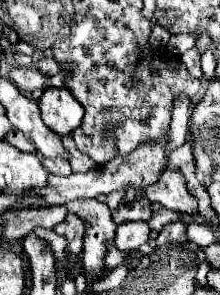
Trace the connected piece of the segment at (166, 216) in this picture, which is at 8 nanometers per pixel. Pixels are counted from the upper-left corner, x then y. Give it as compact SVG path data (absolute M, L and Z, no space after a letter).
M152 205L152 209L154 211L152 211L152 217L148 221L148 225L150 225L152 231L160 231L166 223L172 223L172 221L178 221L180 219L178 213L172 213L172 211L164 209L162 205Z

